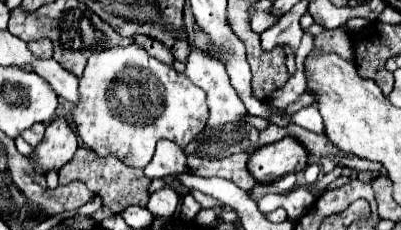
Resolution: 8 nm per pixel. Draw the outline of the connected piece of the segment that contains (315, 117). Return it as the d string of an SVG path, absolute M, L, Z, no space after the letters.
M311 105L303 111L297 111L295 115L291 115L291 123L297 123L301 125L303 129L309 129L309 131L315 131L315 133L323 133L325 135L325 125L323 125L323 119L317 111L317 107Z

